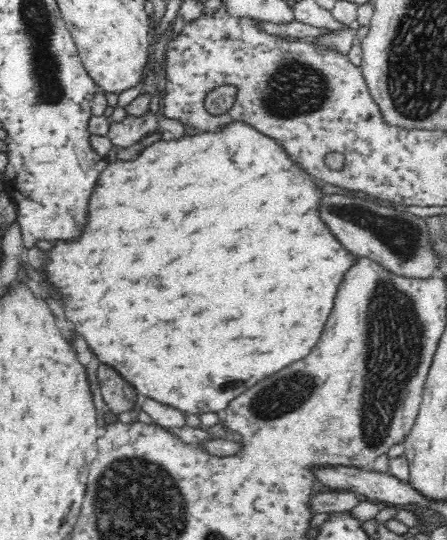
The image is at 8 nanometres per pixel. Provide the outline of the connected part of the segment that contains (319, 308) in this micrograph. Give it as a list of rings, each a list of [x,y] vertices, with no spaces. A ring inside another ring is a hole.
[[[232,121],[218,130],[200,131],[194,136],[185,134],[174,141],[157,140],[146,146],[134,161],[109,163],[100,173],[98,185],[94,187],[94,197],[90,201],[86,235],[76,243],[58,243],[58,247],[50,253],[50,279],[56,283],[56,287],[60,287],[66,299],[66,317],[74,321],[76,331],[90,343],[100,361],[116,367],[128,381],[132,375],[132,383],[136,385],[138,393],[174,405],[180,411],[196,415],[209,411],[216,413],[226,409],[244,389],[250,389],[254,383],[278,373],[280,369],[306,359],[322,337],[324,323],[332,313],[332,305],[344,275],[356,263],[356,257],[340,245],[322,219],[322,193],[324,191],[314,183],[314,179],[290,159],[290,154],[278,141],[244,121]],[[208,391],[214,393],[212,407],[208,407]]]

